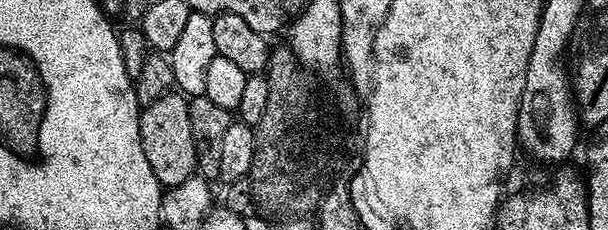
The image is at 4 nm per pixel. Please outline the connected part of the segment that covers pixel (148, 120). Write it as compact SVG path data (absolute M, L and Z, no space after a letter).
M183 94L163 95L143 108L140 112L140 136L146 161L150 161L150 169L154 169L154 177L158 177L161 188L177 187L197 174L194 129L190 129L190 109Z

